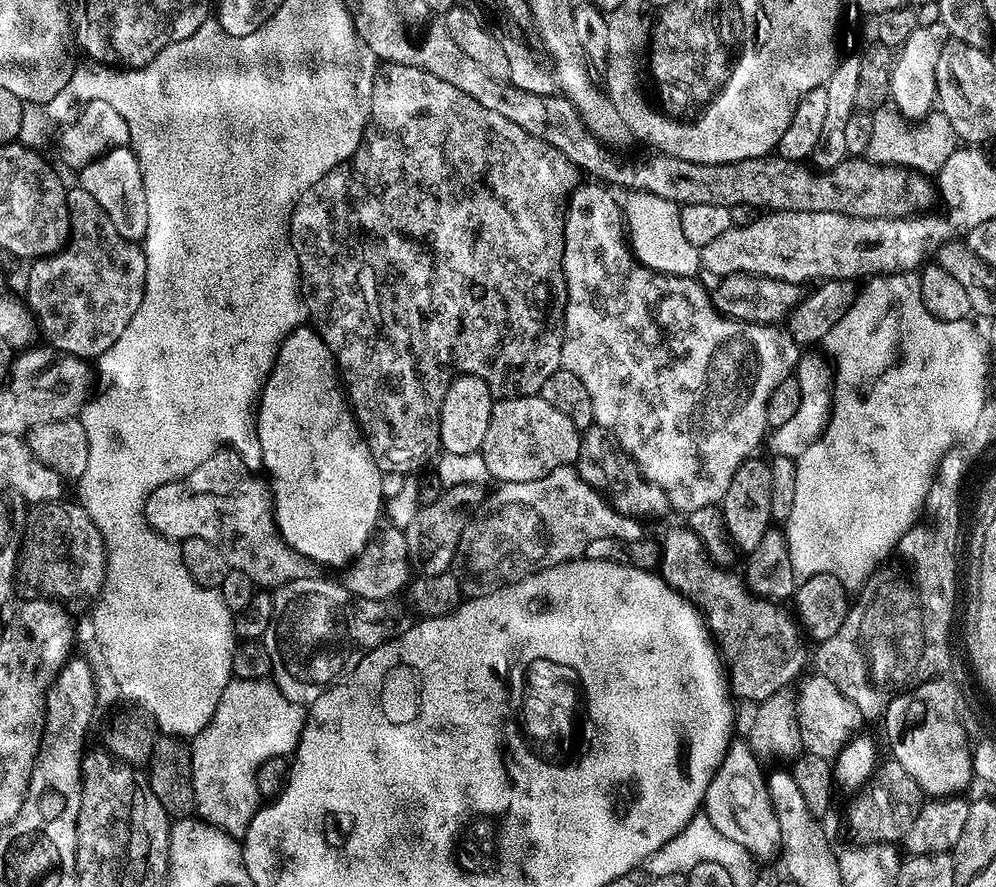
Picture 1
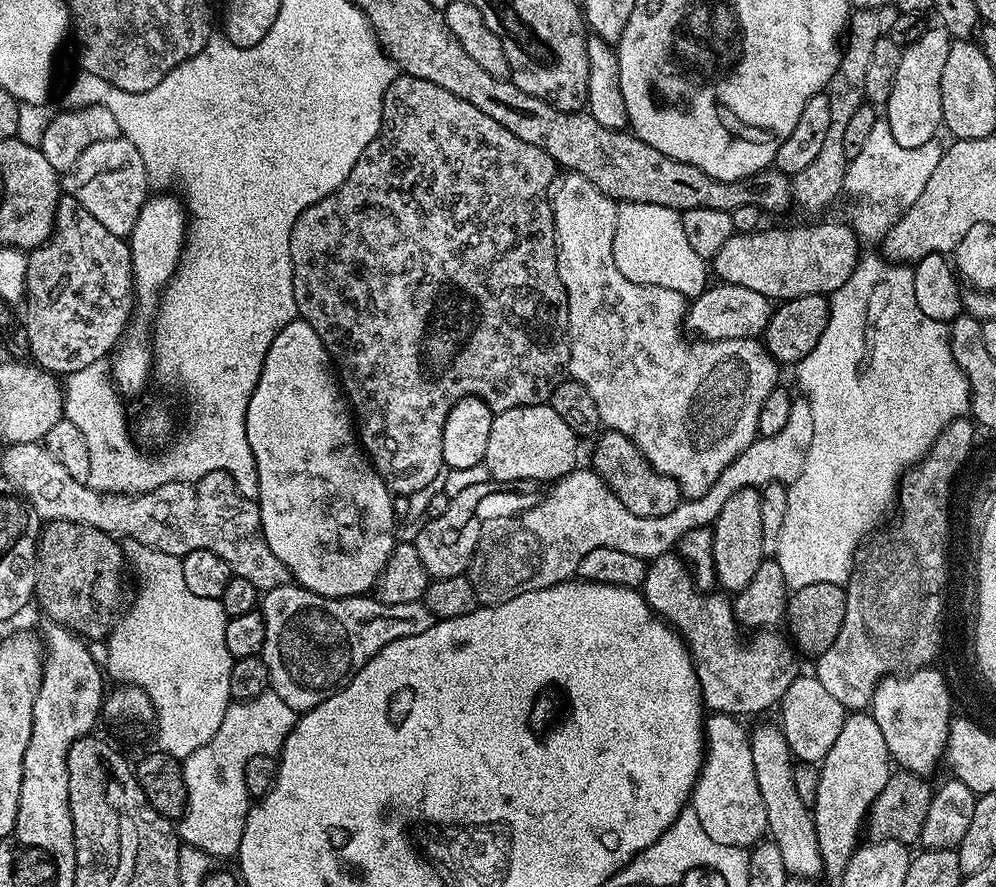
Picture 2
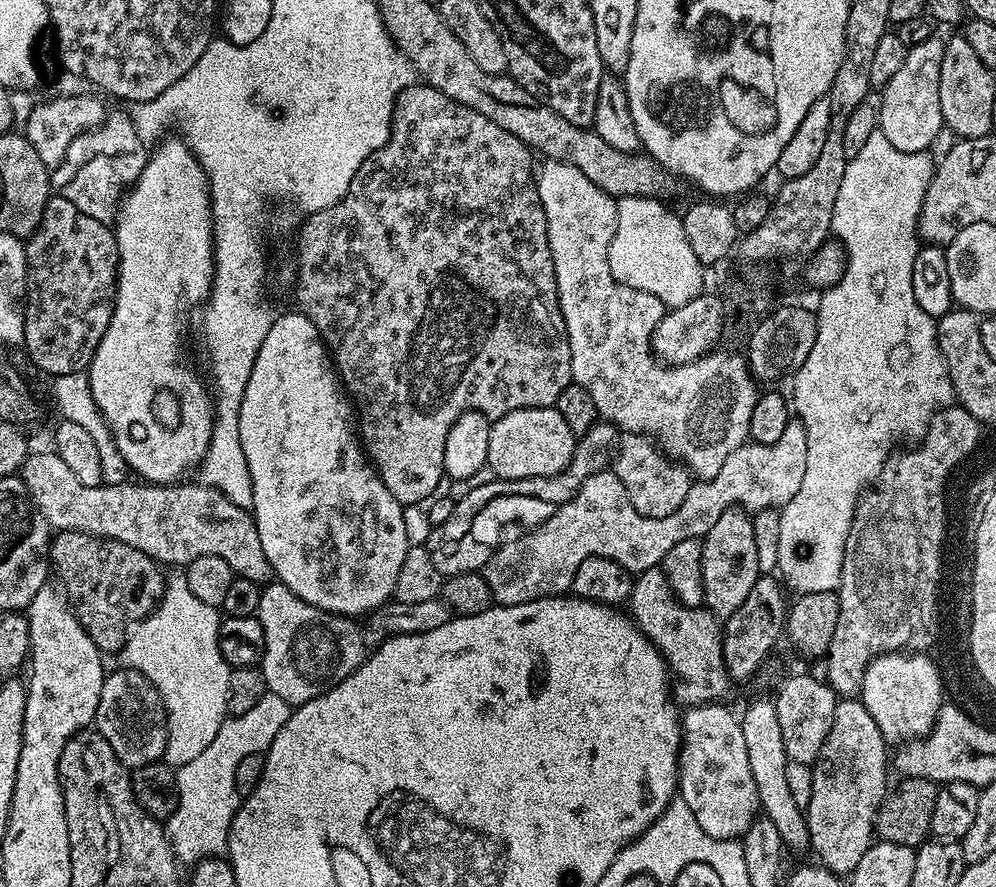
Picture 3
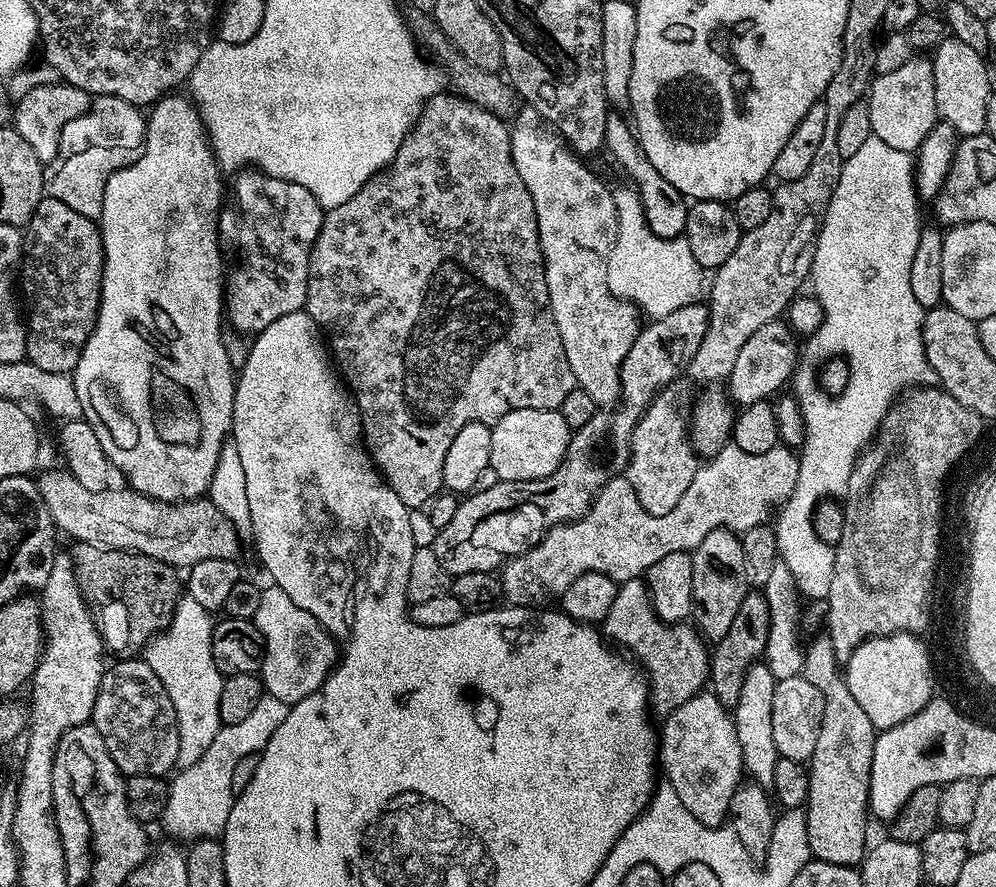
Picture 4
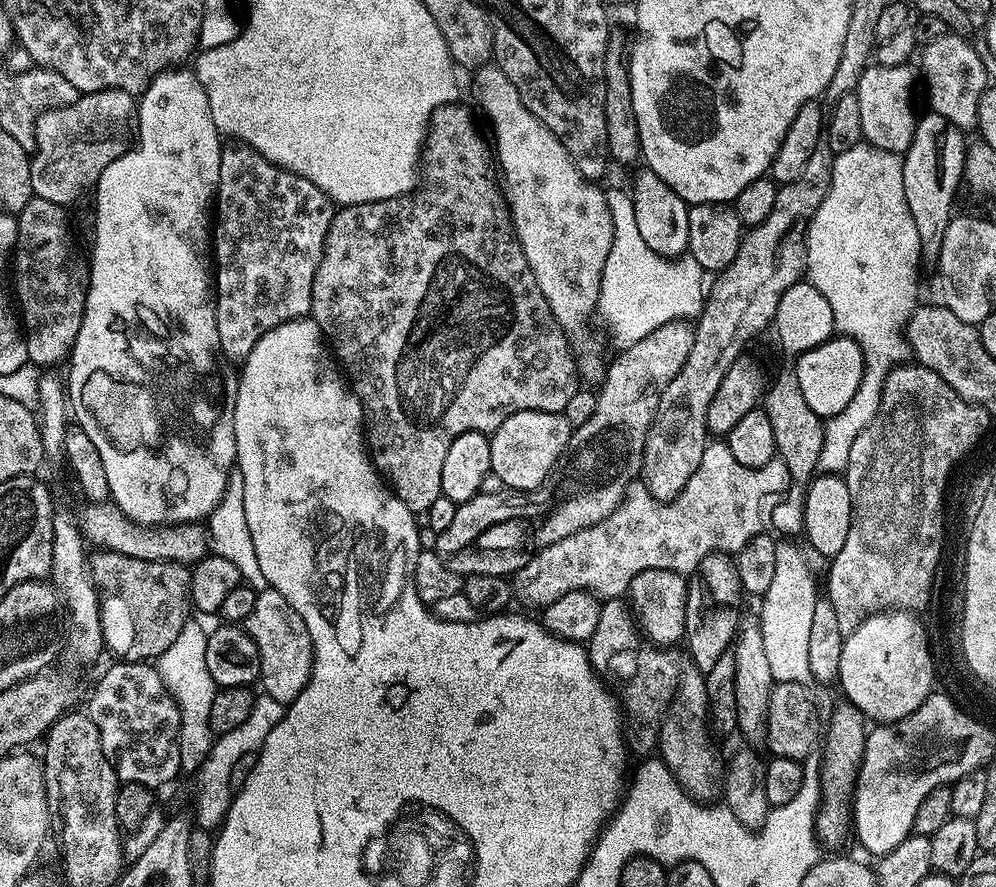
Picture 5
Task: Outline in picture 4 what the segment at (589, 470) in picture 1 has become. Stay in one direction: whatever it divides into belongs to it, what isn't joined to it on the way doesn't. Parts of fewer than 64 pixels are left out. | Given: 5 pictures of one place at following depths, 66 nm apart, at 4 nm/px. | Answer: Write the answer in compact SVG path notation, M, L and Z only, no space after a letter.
M669 386L656 393L656 399L649 404L644 415L634 428L630 458L626 475L638 502L655 516L670 514L690 482L698 467L698 453L690 439L690 400L687 400L676 386Z

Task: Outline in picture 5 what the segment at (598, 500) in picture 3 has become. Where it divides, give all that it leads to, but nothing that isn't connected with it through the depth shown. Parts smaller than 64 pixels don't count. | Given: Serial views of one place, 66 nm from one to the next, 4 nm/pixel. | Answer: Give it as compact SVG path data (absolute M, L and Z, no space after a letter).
M709 442L704 446L698 470L690 474L690 482L686 482L674 499L667 502L655 500L648 493L643 479L633 480L624 491L620 504L609 516L586 530L578 530L578 534L570 534L570 538L562 538L539 549L536 555L531 556L526 566L519 568L511 577L513 597L528 608L543 610L558 602L562 594L570 594L579 588L595 592L602 598L623 597L632 579L642 574L642 570L670 568L681 574L695 573L702 558L709 553L736 554L752 538L763 533L769 527L774 508L787 491L788 483L787 468L781 459L771 460L766 462L766 466L757 468L742 466L742 462L730 454L727 443Z

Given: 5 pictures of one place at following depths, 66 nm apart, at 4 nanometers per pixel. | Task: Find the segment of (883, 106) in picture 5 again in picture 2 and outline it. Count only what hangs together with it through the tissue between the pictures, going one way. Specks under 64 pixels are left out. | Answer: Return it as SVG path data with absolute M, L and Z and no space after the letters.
M942 26L935 27L936 28L929 27L922 34L922 38L918 38L918 42L907 45L907 47L903 49L904 57L898 66L898 78L894 78L894 90L890 90L890 99L886 105L886 111L888 111L888 113L886 113L886 119L888 121L888 125L890 126L890 134L894 134L894 142L898 142L898 146L913 148L914 146L922 146L931 140L936 140L938 136L938 134L936 134L936 131L941 131L942 125L944 123L944 115L942 114L942 102L940 101L942 98L942 66L946 66L946 54L948 53L950 37L945 28Z

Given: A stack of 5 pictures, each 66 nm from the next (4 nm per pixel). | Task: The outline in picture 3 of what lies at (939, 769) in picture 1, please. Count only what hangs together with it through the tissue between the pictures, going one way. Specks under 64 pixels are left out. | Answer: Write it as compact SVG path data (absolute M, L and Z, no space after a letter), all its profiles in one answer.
M894 651L875 656L868 663L858 696L888 742L907 742L928 735L945 703L946 689L940 685L940 672L928 654Z

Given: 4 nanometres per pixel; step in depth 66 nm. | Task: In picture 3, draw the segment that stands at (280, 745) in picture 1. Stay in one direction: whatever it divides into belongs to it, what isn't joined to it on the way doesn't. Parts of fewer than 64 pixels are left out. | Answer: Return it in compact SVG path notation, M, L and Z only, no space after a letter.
M271 694L263 696L258 706L246 710L246 714L229 715L218 734L214 734L214 742L210 742L194 762L175 769L177 806L166 821L166 831L172 852L181 865L193 866L204 857L223 857L227 853L228 831L242 803L236 791L234 770L238 770L238 762L242 762L246 754L267 753L278 730L286 726L289 715L290 706L282 698Z

